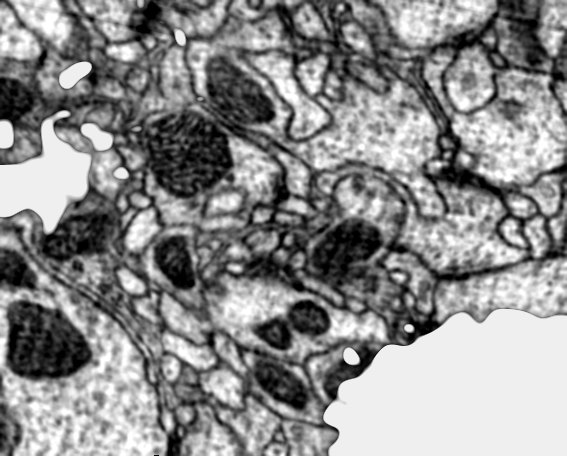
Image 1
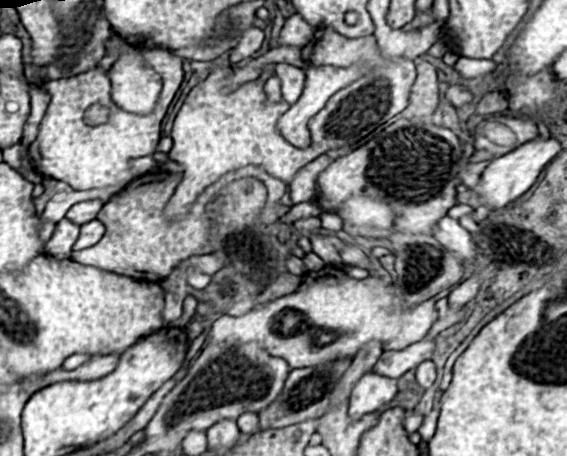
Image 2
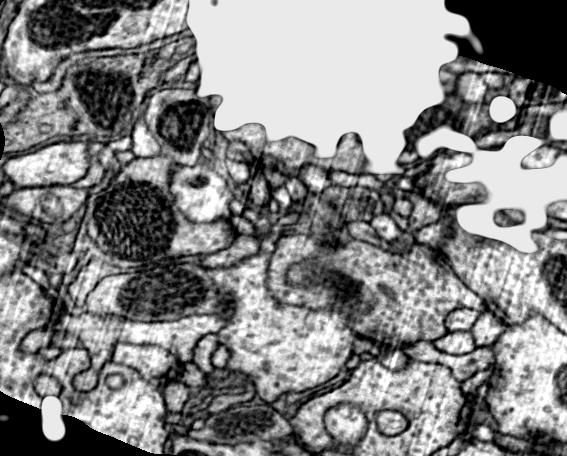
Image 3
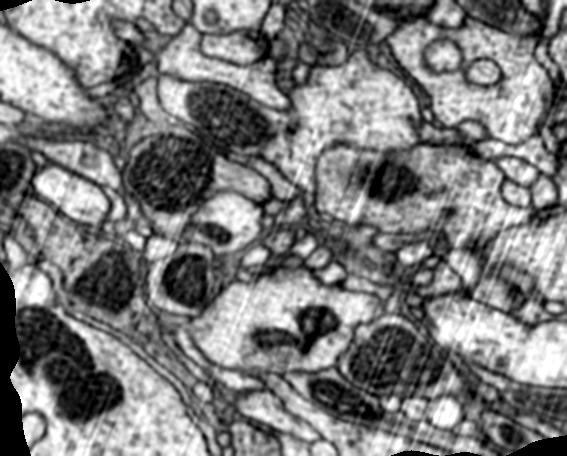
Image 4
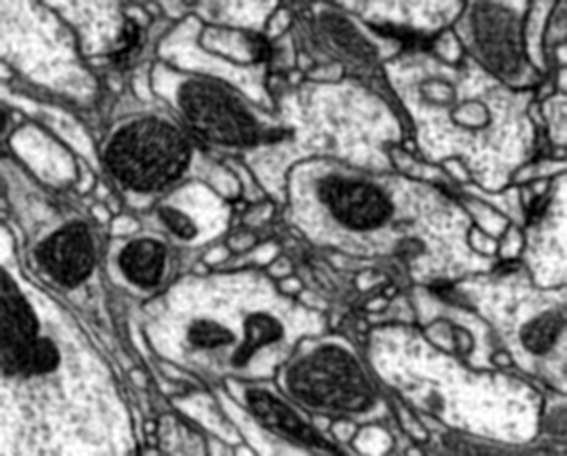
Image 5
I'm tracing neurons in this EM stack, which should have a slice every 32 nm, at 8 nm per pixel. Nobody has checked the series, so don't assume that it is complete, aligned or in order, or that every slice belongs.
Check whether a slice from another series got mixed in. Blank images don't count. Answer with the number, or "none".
none

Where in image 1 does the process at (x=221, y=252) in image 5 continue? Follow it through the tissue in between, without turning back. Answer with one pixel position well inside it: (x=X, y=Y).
(x=237, y=252)

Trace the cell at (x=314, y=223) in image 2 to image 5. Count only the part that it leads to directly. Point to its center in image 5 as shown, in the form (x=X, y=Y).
(x=258, y=215)

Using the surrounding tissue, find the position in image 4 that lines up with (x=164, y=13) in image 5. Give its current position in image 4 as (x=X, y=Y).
(x=161, y=29)

